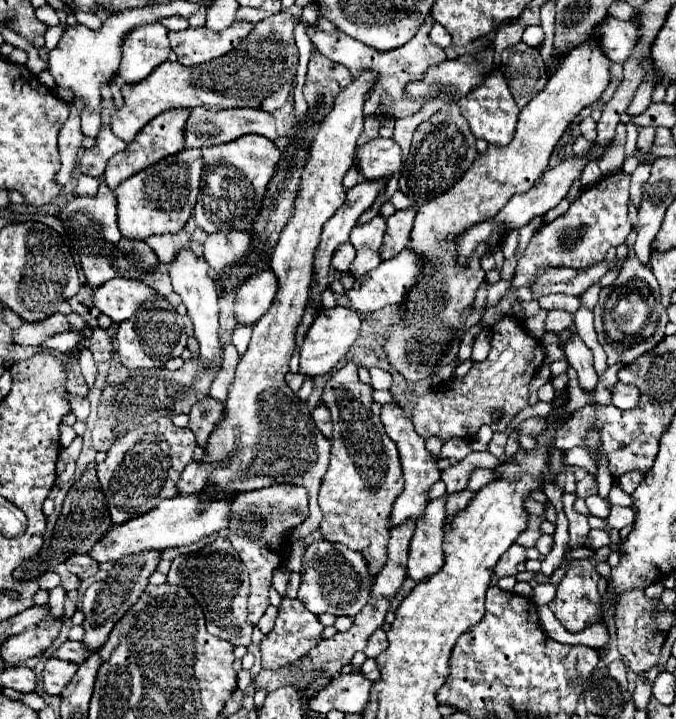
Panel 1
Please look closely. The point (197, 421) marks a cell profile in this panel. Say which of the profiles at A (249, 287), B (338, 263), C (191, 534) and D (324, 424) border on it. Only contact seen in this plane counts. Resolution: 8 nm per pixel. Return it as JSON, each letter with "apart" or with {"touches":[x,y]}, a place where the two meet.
{"A":"apart","B":"apart","C":"apart","D":"apart"}

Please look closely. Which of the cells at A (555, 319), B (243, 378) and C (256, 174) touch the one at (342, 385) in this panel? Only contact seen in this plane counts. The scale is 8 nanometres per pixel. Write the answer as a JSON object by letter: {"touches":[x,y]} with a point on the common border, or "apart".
{"A":"apart","B":{"touches":[320,484]},"C":"apart"}

